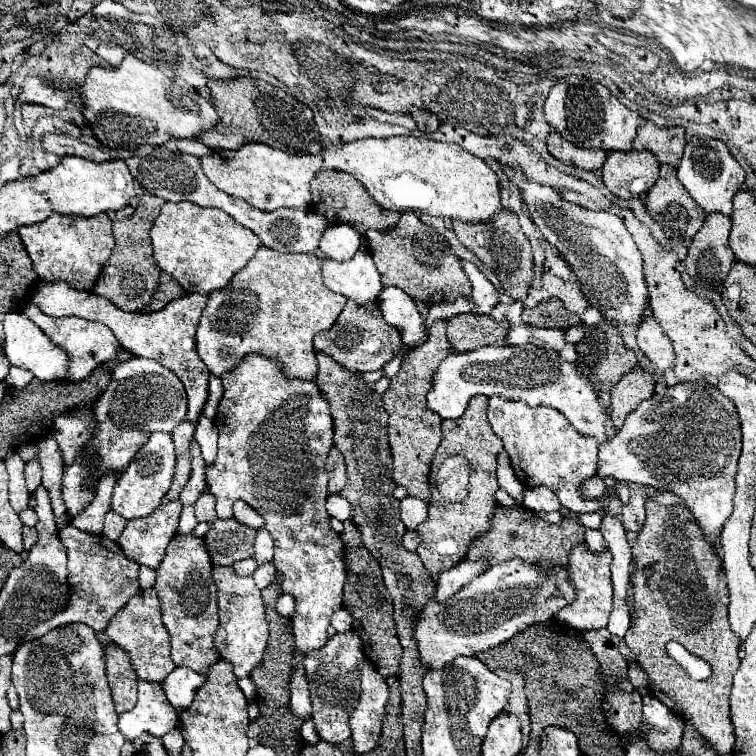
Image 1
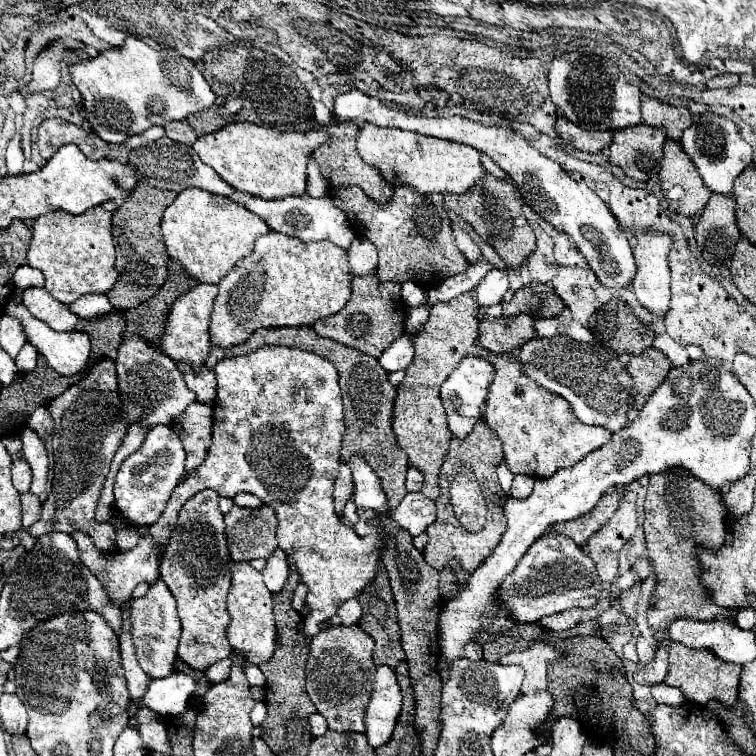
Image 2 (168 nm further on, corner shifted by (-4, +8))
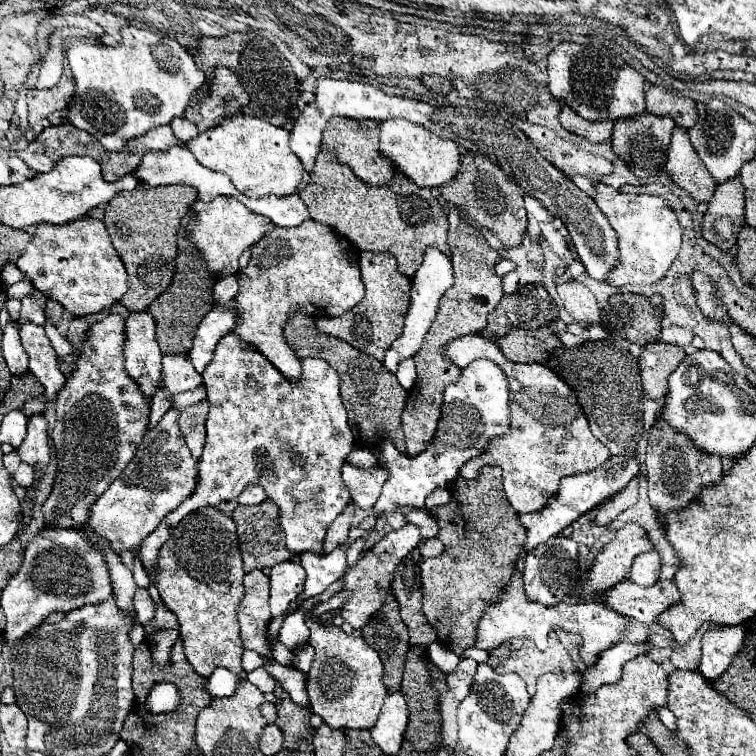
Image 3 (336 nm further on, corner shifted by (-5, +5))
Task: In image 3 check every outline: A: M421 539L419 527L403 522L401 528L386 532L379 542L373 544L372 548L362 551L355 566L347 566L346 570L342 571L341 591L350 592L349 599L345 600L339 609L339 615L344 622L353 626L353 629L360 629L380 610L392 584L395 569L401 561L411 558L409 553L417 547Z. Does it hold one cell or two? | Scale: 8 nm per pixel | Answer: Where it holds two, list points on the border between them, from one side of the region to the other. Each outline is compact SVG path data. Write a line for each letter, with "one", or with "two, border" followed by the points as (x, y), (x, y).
A: one

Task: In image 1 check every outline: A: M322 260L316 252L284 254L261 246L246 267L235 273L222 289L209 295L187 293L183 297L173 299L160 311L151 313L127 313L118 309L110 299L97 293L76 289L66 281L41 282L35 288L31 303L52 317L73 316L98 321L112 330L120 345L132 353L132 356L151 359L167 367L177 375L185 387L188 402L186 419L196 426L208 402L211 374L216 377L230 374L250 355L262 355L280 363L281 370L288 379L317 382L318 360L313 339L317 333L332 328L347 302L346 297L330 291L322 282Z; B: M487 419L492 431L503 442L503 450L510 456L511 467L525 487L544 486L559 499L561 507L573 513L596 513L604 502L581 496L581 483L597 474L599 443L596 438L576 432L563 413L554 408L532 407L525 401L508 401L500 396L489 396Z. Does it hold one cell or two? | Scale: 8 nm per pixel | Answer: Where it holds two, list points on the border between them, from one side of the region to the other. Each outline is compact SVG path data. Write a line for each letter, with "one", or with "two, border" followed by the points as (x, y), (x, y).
A: two, border (208, 295), (196, 326), (195, 346), (199, 358), (211, 373)
B: one

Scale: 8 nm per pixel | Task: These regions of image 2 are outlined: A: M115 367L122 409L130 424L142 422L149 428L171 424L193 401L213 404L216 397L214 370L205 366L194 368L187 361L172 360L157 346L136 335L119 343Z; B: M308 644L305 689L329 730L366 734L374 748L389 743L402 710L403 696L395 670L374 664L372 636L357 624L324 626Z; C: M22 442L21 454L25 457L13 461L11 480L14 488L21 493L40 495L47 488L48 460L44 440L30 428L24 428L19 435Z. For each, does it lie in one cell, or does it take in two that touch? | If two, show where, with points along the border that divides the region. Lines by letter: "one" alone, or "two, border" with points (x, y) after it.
A: two, border (175, 360), (175, 366), (179, 370), (183, 382), (195, 394), (197, 399)
B: two, border (377, 666), (374, 673), (373, 688), (364, 715), (365, 733)
C: two, border (25, 459), (32, 475), (29, 491)

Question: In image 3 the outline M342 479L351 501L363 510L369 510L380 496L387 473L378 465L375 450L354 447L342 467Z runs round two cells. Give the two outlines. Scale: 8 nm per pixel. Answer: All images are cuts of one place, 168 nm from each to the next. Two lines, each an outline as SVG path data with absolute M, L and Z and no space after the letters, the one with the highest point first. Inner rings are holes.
M354 447L353 451L348 454L346 463L363 471L373 471L378 466L378 457L376 457L375 450Z
M345 463L342 467L342 479L349 490L351 501L359 508L369 510L380 496L387 473L381 465L373 471L363 471Z

